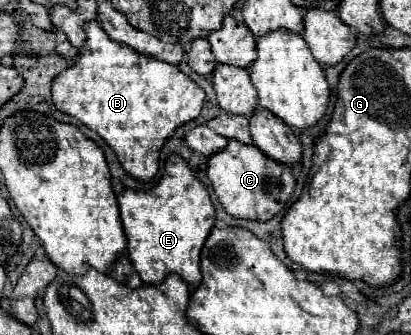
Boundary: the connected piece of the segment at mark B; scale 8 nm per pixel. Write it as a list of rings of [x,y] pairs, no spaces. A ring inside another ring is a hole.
[[[98,21],[86,23],[86,35],[88,39],[84,45],[84,53],[78,55],[76,65],[58,75],[58,79],[54,79],[52,103],[62,113],[76,117],[88,129],[96,131],[112,147],[128,175],[138,181],[150,181],[158,171],[158,157],[164,143],[174,135],[180,125],[200,117],[206,93],[178,67],[162,63],[158,59],[146,59],[146,55],[134,55],[134,51],[126,51],[126,47],[110,43]]]

